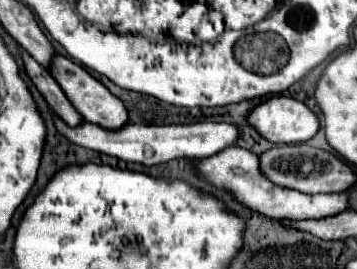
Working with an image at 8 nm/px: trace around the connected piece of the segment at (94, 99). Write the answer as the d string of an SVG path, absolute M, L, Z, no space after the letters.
M56 52L52 56L52 60L50 60L50 68L48 70L50 70L52 78L64 88L64 94L70 98L72 106L76 110L80 110L80 114L84 116L84 120L94 122L94 124L100 124L102 128L112 128L112 130L114 128L120 128L120 124L128 122L128 114L126 114L124 104L116 96L112 96L102 86L102 82L98 82L96 78L92 78L80 64L72 62L70 58L66 58L66 56L62 56L62 54Z

